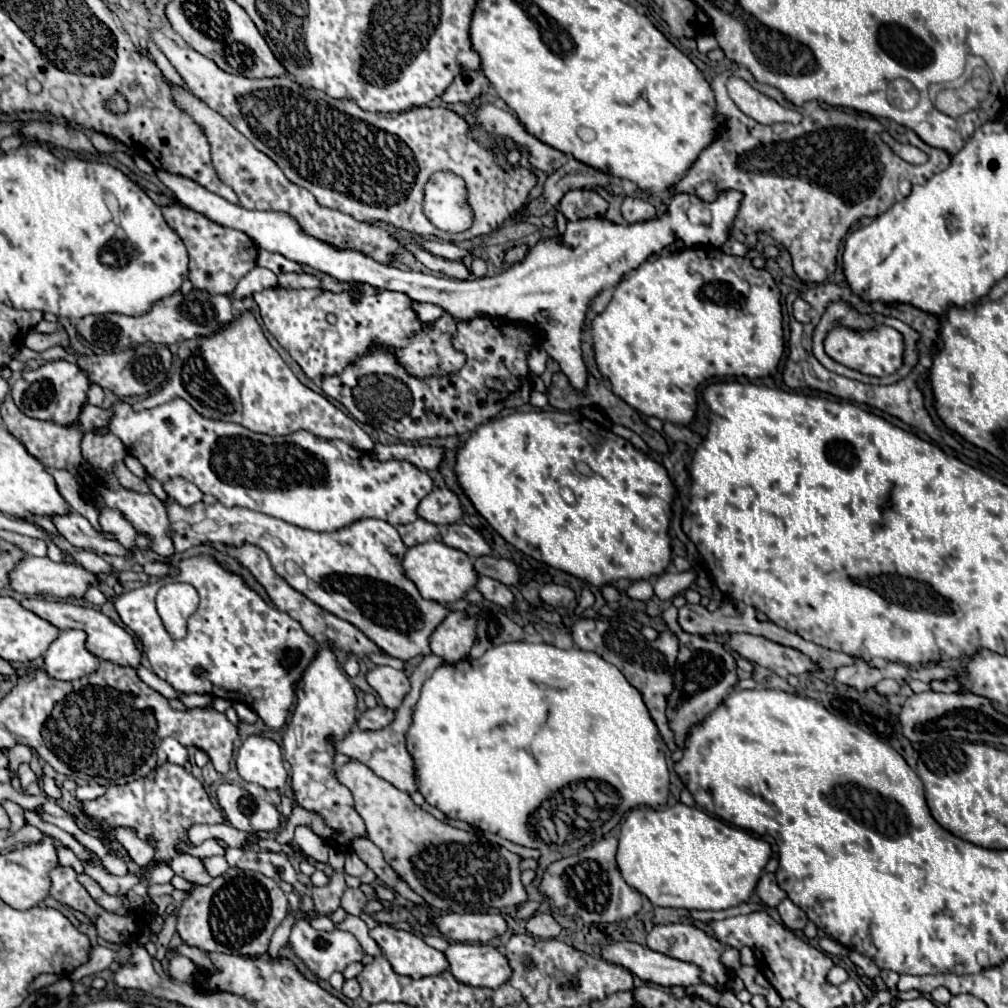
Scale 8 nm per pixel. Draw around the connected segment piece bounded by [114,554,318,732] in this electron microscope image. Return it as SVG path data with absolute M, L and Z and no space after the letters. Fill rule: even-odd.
M210 554L178 558L178 562L174 564L170 574L156 578L136 590L120 594L114 600L114 608L116 608L118 616L122 618L122 622L126 624L126 628L130 628L140 638L140 642L144 644L144 652L152 664L152 670L162 680L166 680L180 692L198 692L198 694L218 696L218 698L224 698L230 702L242 702L250 710L254 710L272 732L284 730L288 712L294 704L296 682L304 676L306 668L318 654L318 644L302 630L302 626L296 620L292 620L284 612L280 612L272 604L266 604L256 590L246 586L246 582L242 580L240 574L234 574L228 568L224 568ZM168 582L186 582L186 584L194 586L200 596L200 604L198 604L196 612L188 618L188 632L182 640L172 640L168 636L168 632L162 624L162 618L158 616L156 602L154 602L156 592ZM194 666L202 666L206 670L206 676L204 678L194 676L194 672L192 672Z

